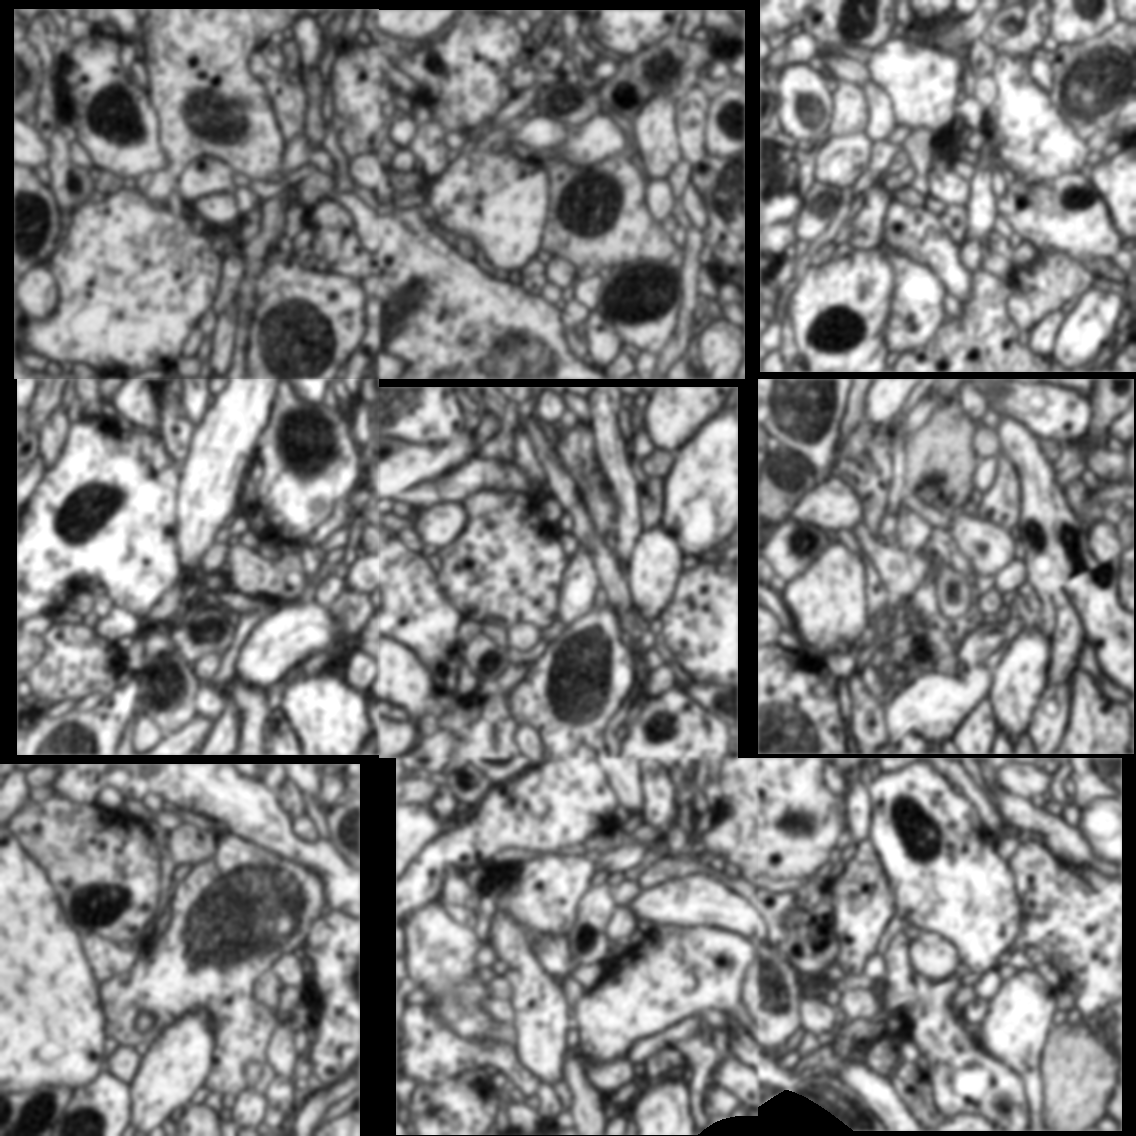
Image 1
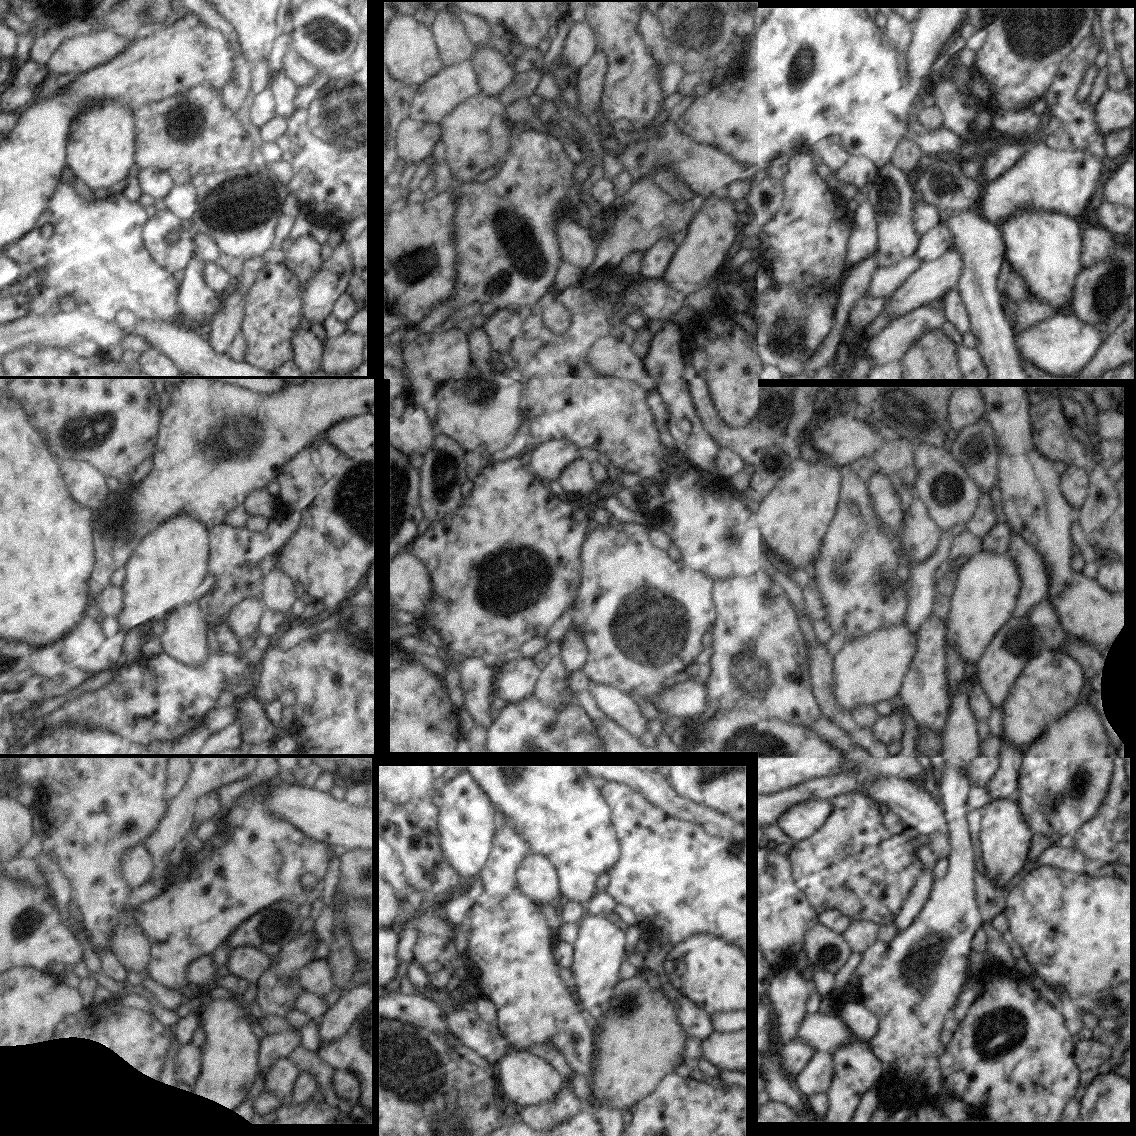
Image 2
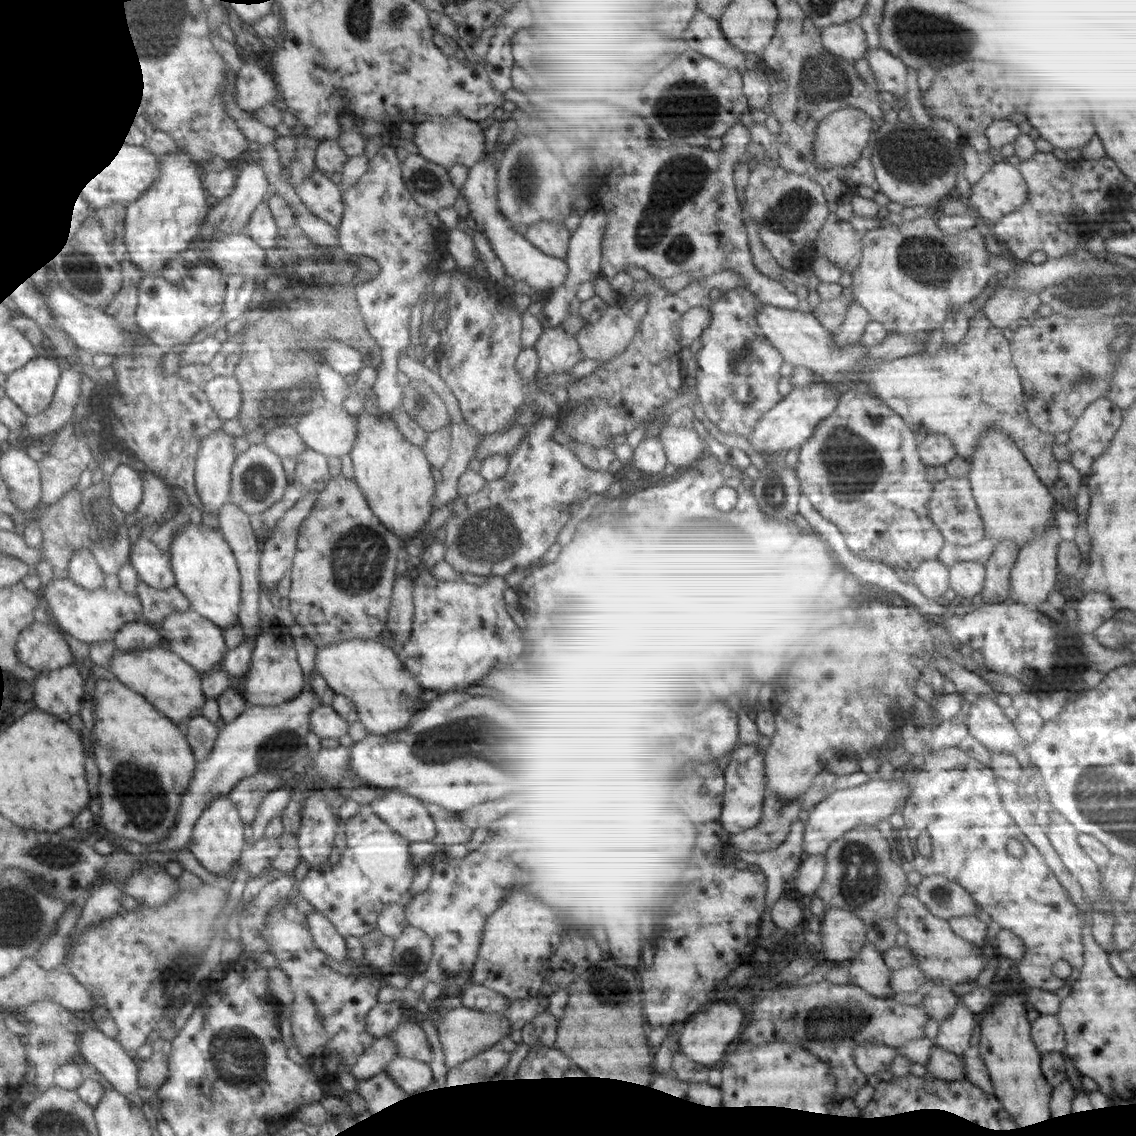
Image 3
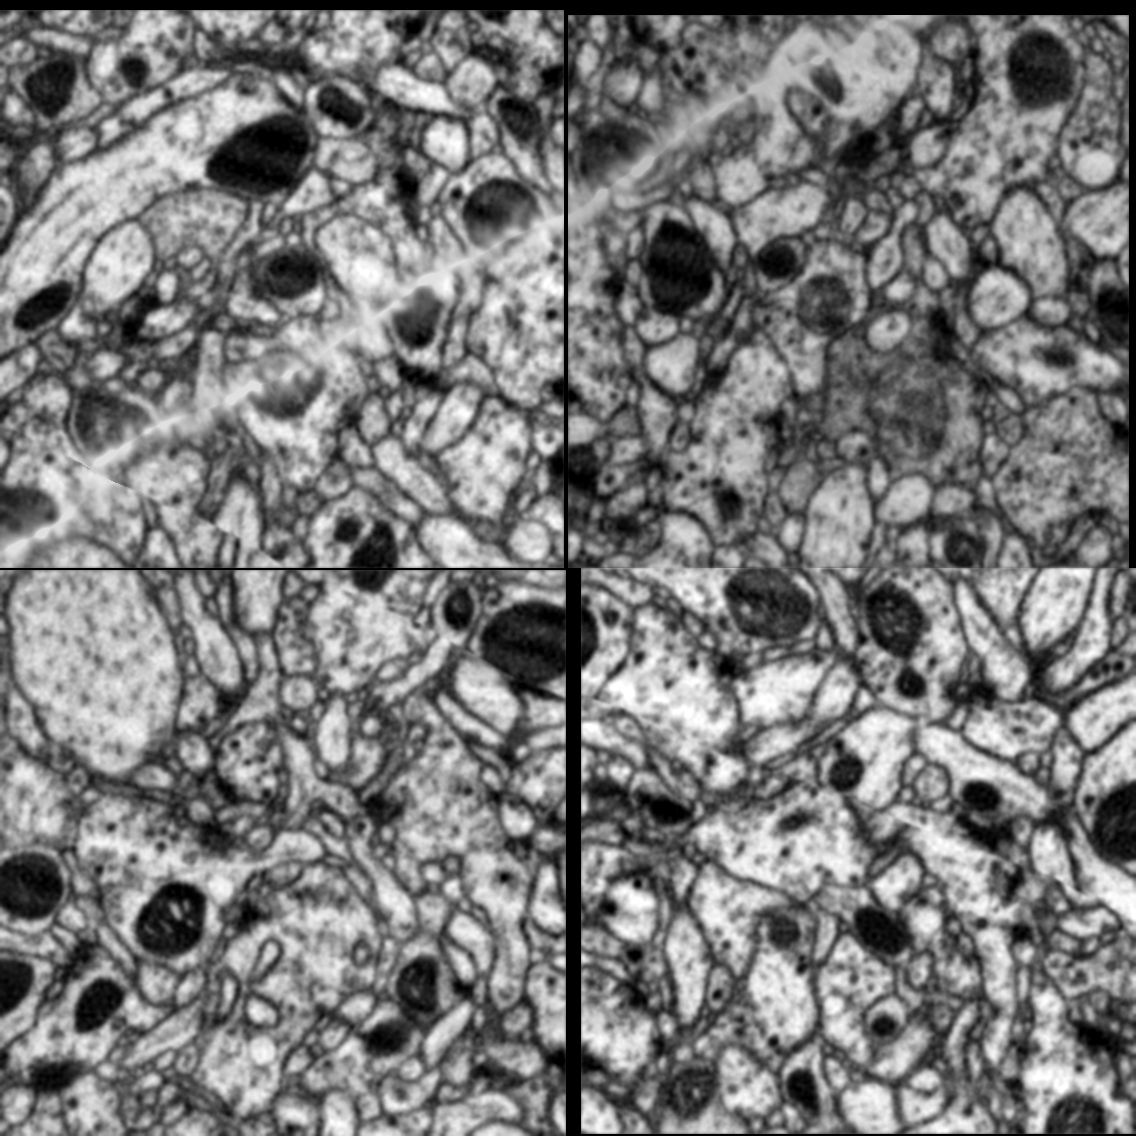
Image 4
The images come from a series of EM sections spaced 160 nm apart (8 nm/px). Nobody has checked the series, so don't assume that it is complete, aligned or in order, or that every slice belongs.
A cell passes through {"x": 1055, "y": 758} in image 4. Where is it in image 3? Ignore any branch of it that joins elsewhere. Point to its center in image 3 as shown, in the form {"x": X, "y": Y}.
{"x": 201, "y": 734}

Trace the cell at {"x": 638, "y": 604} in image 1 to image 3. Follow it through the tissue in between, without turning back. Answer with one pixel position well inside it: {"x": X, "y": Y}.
{"x": 218, "y": 836}

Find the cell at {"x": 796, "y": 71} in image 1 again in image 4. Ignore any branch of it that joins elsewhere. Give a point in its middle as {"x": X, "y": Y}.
{"x": 447, "y": 141}

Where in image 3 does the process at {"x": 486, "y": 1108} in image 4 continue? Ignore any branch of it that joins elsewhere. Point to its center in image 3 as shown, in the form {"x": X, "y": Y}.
{"x": 871, "y": 1058}

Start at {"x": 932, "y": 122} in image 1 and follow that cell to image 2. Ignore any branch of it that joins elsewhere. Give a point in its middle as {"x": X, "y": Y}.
{"x": 519, "y": 12}

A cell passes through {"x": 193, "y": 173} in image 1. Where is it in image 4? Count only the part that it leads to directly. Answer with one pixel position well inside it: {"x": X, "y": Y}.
{"x": 529, "y": 541}

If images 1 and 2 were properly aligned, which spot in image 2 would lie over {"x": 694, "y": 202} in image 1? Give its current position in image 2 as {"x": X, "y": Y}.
{"x": 288, "y": 115}

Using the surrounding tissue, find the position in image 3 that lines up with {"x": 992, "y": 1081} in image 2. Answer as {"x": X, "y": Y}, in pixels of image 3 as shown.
{"x": 245, "y": 1099}

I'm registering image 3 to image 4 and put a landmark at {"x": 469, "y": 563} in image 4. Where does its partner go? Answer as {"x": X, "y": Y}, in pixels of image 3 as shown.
{"x": 757, "y": 461}

